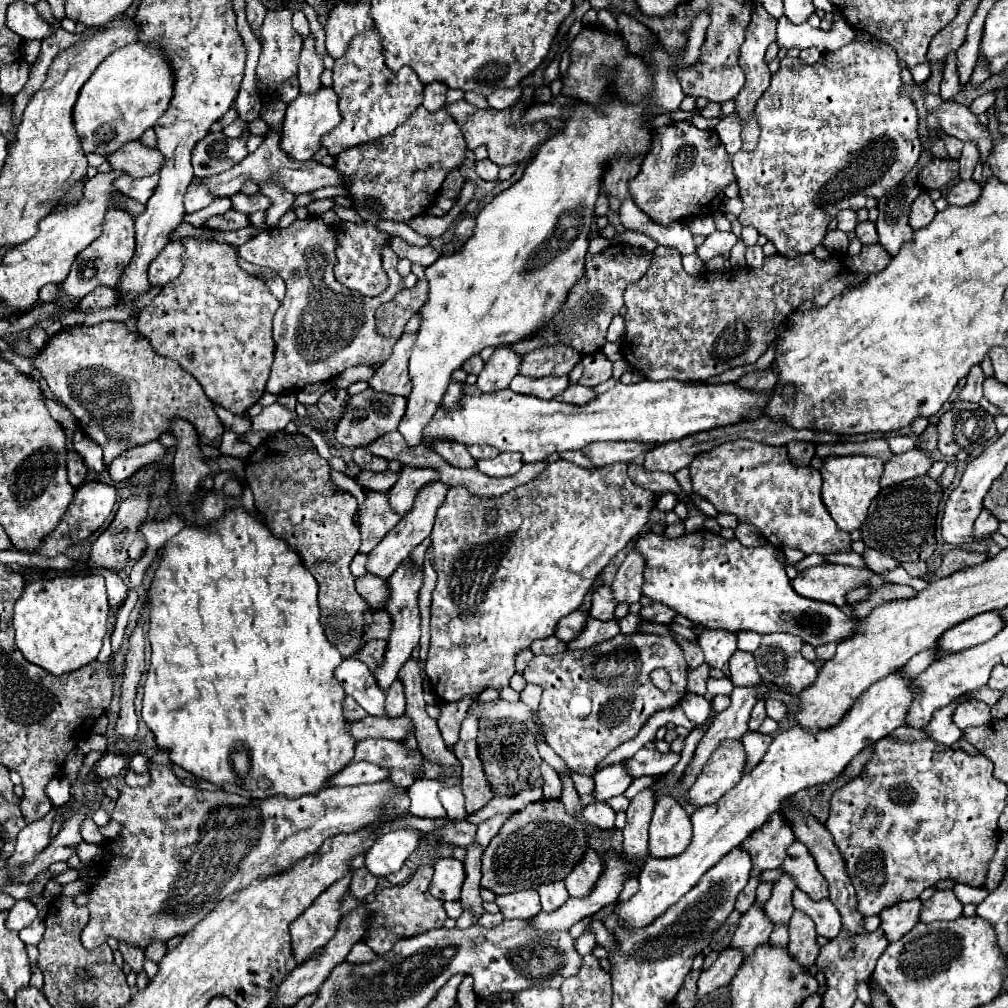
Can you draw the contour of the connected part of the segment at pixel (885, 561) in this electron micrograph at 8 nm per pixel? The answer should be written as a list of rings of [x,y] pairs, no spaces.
[[[867,550],[867,552],[863,554],[863,558],[865,558],[869,570],[873,570],[873,572],[877,572],[877,574],[885,574],[885,572],[895,570],[895,568],[899,566],[897,560],[893,560],[891,556],[885,556],[885,554],[879,552],[879,550]]]

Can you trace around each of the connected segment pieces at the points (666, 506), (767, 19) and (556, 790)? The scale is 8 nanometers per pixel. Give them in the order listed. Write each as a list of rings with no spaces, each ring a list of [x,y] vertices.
[[[665,492],[665,494],[661,494],[661,498],[657,500],[655,506],[663,512],[671,512],[675,508],[675,504],[677,504],[677,496],[673,492]]]
[[[755,6],[755,12],[751,12],[751,24],[747,24],[747,36],[745,36],[741,54],[739,54],[739,66],[743,68],[747,80],[745,80],[745,86],[741,88],[739,96],[735,96],[735,104],[737,104],[735,112],[737,112],[737,114],[741,116],[741,120],[743,120],[743,122],[741,122],[741,126],[743,126],[743,130],[741,130],[743,146],[741,146],[741,148],[747,150],[747,152],[751,152],[751,150],[757,146],[757,142],[759,142],[759,124],[757,124],[757,120],[755,120],[753,108],[755,108],[757,100],[761,98],[761,94],[767,90],[769,80],[771,80],[771,72],[769,72],[769,68],[767,68],[763,56],[765,56],[767,46],[775,40],[775,24],[777,24],[777,20],[775,20],[771,14],[767,14],[761,6]]]
[[[541,764],[541,774],[545,778],[545,786],[543,786],[543,798],[545,800],[559,800],[561,798],[561,780],[559,774],[549,766],[549,764]]]

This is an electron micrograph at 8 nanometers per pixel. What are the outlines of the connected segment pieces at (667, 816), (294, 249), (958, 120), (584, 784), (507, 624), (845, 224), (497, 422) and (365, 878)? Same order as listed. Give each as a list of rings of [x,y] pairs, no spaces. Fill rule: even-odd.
[[[659,796],[649,826],[649,856],[673,858],[683,854],[691,842],[689,814],[671,796]]]
[[[309,216],[305,220],[295,220],[289,228],[265,228],[257,236],[253,236],[249,242],[239,246],[241,258],[245,258],[251,264],[271,268],[277,276],[283,278],[287,284],[287,294],[273,318],[273,340],[275,340],[275,360],[271,366],[271,376],[267,380],[267,392],[269,394],[281,394],[281,392],[295,392],[301,390],[303,386],[315,384],[315,382],[327,382],[341,374],[343,370],[365,364],[383,364],[391,352],[393,344],[375,330],[375,310],[389,302],[399,290],[401,290],[401,276],[395,270],[397,264],[397,254],[391,250],[391,246],[383,248],[383,268],[387,272],[389,284],[387,289],[379,295],[379,298],[367,298],[359,292],[353,292],[345,286],[341,286],[335,276],[333,276],[333,266],[335,266],[335,230],[333,226],[325,224],[321,218]],[[323,286],[327,286],[333,294],[323,294]]]
[[[925,94],[925,106],[927,106],[927,110],[937,114],[945,134],[955,136],[955,138],[959,138],[963,142],[971,140],[979,148],[981,162],[987,160],[987,156],[993,150],[995,140],[967,106],[945,102],[935,94]]]
[[[571,772],[571,778],[573,778],[573,782],[575,782],[575,788],[577,788],[583,804],[595,804],[595,802],[599,802],[599,800],[593,796],[593,788],[595,788],[595,780],[593,780],[593,778],[585,778],[585,776],[573,774],[573,772]]]
[[[557,460],[553,464],[549,464],[545,468],[545,472],[541,472],[541,476],[537,476],[533,482],[523,484],[499,498],[479,498],[473,496],[467,488],[463,486],[453,486],[449,488],[445,502],[439,506],[437,516],[435,516],[435,526],[431,532],[431,550],[433,550],[433,564],[435,570],[439,574],[437,580],[437,588],[433,592],[433,604],[431,604],[431,648],[429,648],[429,660],[425,664],[427,676],[431,680],[433,692],[441,702],[459,702],[463,698],[473,698],[477,694],[481,694],[485,688],[507,688],[509,686],[509,678],[515,674],[515,656],[529,648],[535,640],[539,638],[547,638],[555,634],[557,622],[561,618],[565,618],[567,614],[579,610],[579,606],[583,604],[585,594],[589,592],[593,580],[597,578],[597,574],[611,562],[611,558],[623,550],[633,538],[639,536],[639,532],[643,530],[643,526],[649,520],[649,512],[653,508],[653,492],[643,490],[639,486],[635,486],[629,476],[627,476],[627,464],[619,462],[619,464],[609,464],[597,470],[585,470],[573,462],[565,462],[565,460]],[[497,506],[499,508],[499,516],[495,524],[487,524],[485,522],[485,512],[489,508]]]
[[[841,210],[841,212],[837,214],[837,222],[839,222],[837,228],[843,230],[843,232],[853,232],[855,226],[859,224],[855,210]]]
[[[643,380],[639,384],[615,384],[611,390],[607,390],[601,396],[595,396],[587,404],[567,404],[559,400],[539,400],[535,396],[525,396],[517,394],[513,390],[499,390],[493,394],[477,394],[477,396],[463,396],[461,398],[461,408],[447,412],[443,406],[435,412],[431,418],[431,424],[423,430],[423,444],[431,446],[435,440],[451,440],[459,442],[465,446],[493,446],[499,452],[519,452],[523,456],[523,462],[543,462],[547,460],[553,452],[565,452],[565,450],[581,450],[587,444],[593,442],[607,442],[607,440],[639,440],[639,442],[671,442],[671,440],[681,440],[685,436],[727,426],[727,424],[737,424],[741,422],[751,408],[755,406],[765,406],[769,396],[743,390],[735,384],[717,384],[717,386],[705,386],[705,384],[689,384],[689,382],[679,382],[679,380],[663,380],[663,382],[653,382],[653,380]]]
[[[361,868],[361,870],[355,870],[353,872],[353,880],[351,880],[349,892],[355,898],[363,900],[367,894],[371,894],[375,890],[375,886],[377,886],[377,878],[371,876],[371,872],[367,872],[365,868]]]

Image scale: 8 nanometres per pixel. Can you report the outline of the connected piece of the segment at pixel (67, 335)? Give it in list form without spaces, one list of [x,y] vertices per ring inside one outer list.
[[[109,320],[95,326],[67,326],[49,338],[33,362],[41,376],[47,380],[55,400],[67,406],[79,428],[101,446],[105,464],[111,464],[111,460],[133,446],[159,440],[161,434],[171,432],[173,418],[191,422],[203,440],[213,440],[223,434],[223,424],[217,418],[213,402],[205,396],[201,384],[177,362],[159,356],[149,340],[141,332],[131,330],[125,322]]]

